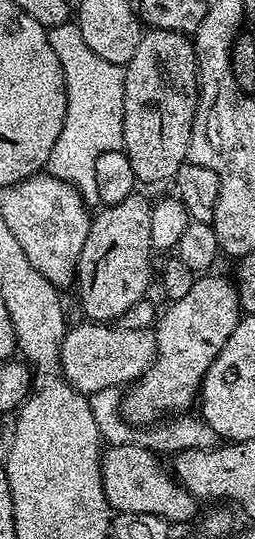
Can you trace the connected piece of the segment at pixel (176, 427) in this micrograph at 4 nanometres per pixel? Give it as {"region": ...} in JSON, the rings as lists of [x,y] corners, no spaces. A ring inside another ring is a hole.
{"region":[[[108,387],[104,391],[89,394],[92,415],[96,418],[96,427],[107,446],[139,445],[145,449],[151,449],[153,453],[159,455],[173,455],[192,449],[211,450],[219,444],[220,439],[216,435],[216,431],[212,431],[212,427],[208,427],[208,423],[198,415],[194,415],[194,417],[190,417],[191,415],[174,415],[153,425],[132,426],[122,418],[123,396],[123,390],[119,387]]]}

